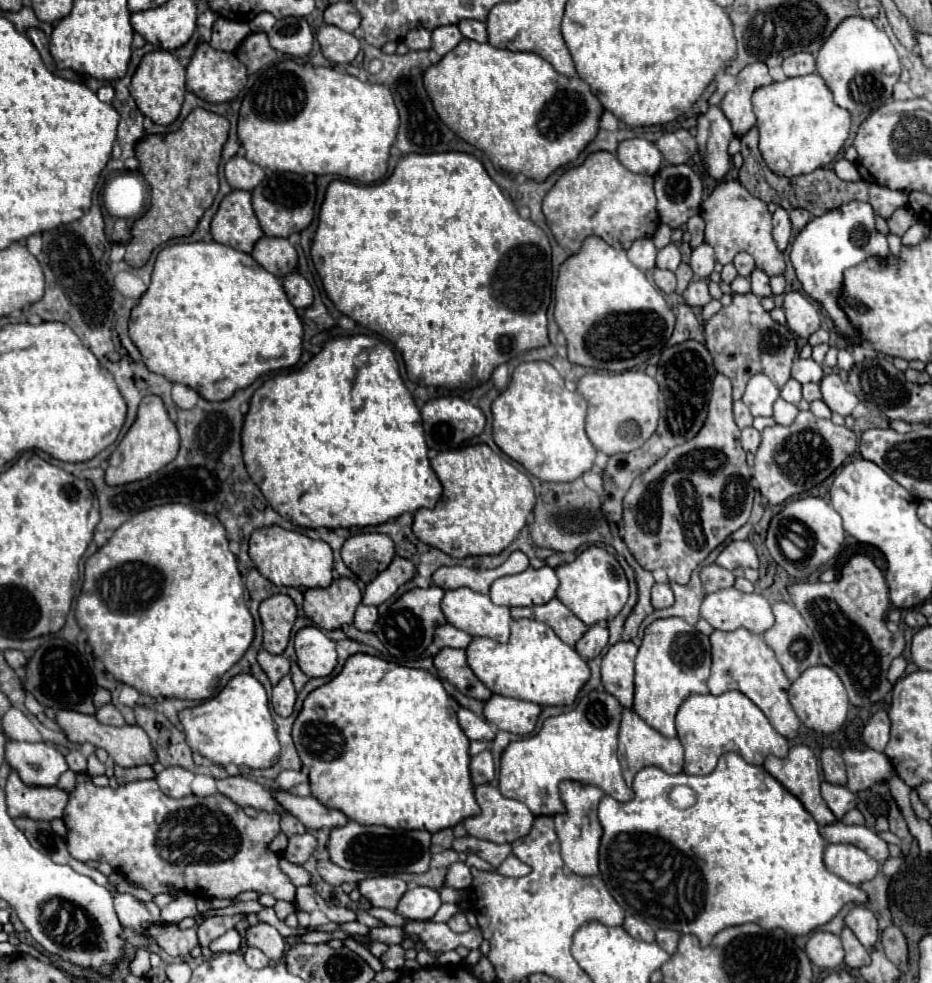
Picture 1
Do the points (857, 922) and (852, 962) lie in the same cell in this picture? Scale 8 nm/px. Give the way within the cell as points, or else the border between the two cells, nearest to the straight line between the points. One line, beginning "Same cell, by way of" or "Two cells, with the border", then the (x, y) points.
Two cells, with the border (845, 925), (853, 932), (853, 935), (857, 937), (857, 939), (861, 942), (861, 945), (864, 945), (865, 949), (867, 949), (868, 952), (870, 952)

